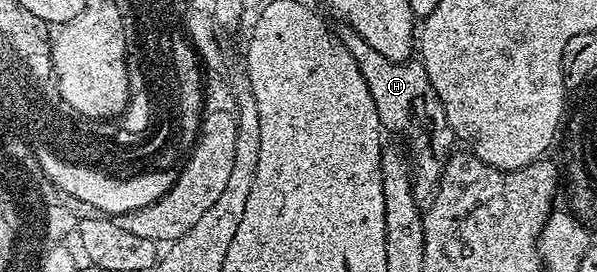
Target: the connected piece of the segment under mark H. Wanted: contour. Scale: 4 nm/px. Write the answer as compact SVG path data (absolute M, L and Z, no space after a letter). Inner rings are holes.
M344 23L339 27L340 41L346 47L346 51L354 55L354 63L358 63L358 71L362 71L366 87L370 87L370 99L374 99L381 126L387 132L389 129L392 133L405 133L408 136L408 149L412 152L410 172L414 178L412 193L417 202L427 202L436 192L440 175L444 170L445 158L453 152L452 144L457 144L458 138L448 125L442 99L438 99L438 91L434 91L434 83L430 83L426 67L418 59L386 59L386 55L374 51L374 47L370 47L370 43L366 43L366 39L362 39L362 35L358 35L358 31L354 31L352 25ZM420 137L424 137L424 141L420 141Z

